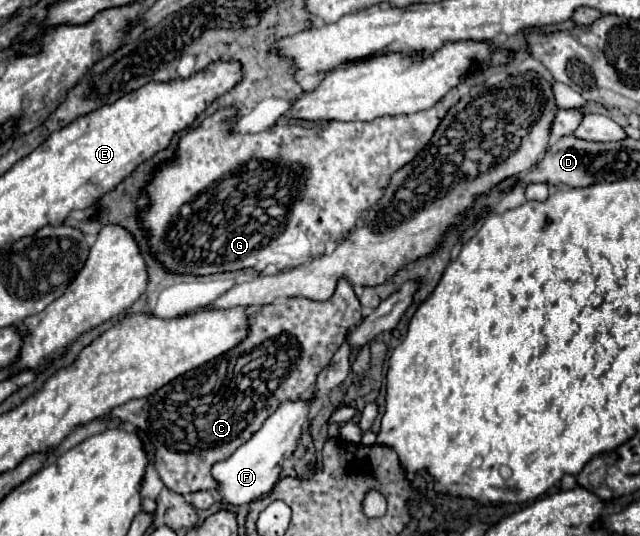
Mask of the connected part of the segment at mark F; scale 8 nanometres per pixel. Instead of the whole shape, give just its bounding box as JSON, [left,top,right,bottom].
[212,399,310,507]

